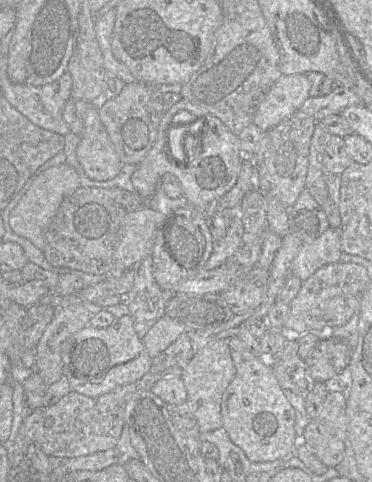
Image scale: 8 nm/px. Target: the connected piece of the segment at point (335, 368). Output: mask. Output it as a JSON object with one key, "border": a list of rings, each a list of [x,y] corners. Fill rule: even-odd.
{"border":[[[335,337],[319,339],[305,358],[307,373],[312,382],[327,382],[347,368],[352,349]]]}

